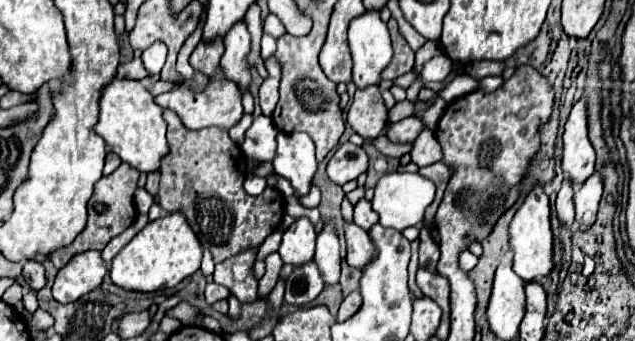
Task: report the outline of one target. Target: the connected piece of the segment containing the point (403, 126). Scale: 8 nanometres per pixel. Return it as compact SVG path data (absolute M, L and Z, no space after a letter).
M406 117L390 125L386 131L386 137L392 143L406 143L406 141L414 141L416 135L420 135L420 131L422 131L422 121L416 117Z

